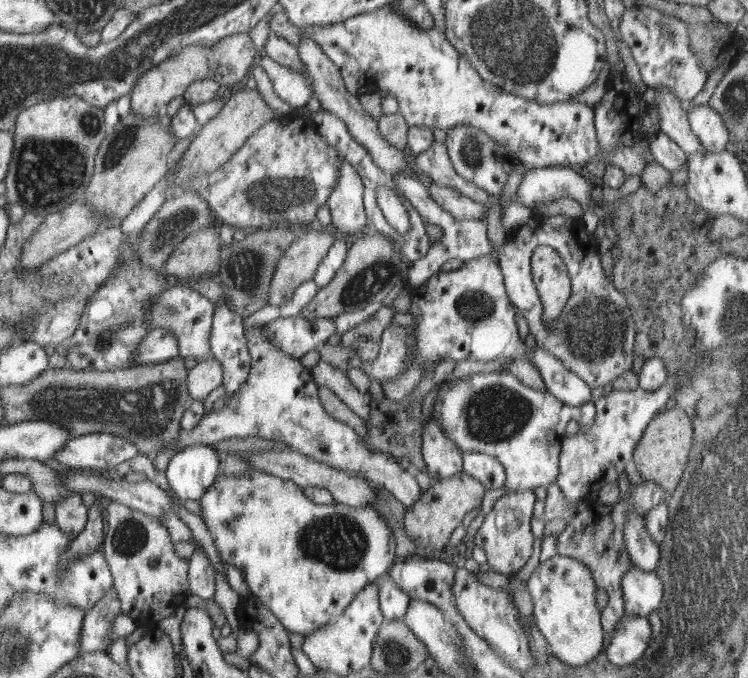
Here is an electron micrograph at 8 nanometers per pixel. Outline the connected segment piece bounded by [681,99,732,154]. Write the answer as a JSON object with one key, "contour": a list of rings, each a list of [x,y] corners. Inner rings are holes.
{"contour":[[[688,99],[681,101],[681,106],[688,116],[694,135],[700,139],[707,152],[716,154],[729,149],[732,140],[722,115],[716,109],[710,107],[708,103],[690,108]]]}

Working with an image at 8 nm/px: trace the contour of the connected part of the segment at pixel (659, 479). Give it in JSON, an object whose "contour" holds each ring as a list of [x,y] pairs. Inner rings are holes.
{"contour":[[[675,406],[664,413],[659,413],[648,423],[642,439],[634,449],[633,461],[644,480],[660,485],[664,491],[671,494],[688,469],[689,457],[692,454],[690,444],[692,422],[690,417],[682,412],[682,408]]]}

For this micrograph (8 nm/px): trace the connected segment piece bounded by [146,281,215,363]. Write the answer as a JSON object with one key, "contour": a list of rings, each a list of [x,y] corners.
{"contour":[[[171,282],[171,288],[159,297],[155,304],[146,312],[146,321],[150,324],[150,330],[154,327],[168,327],[174,331],[176,341],[178,341],[179,356],[183,359],[196,358],[196,362],[204,362],[208,358],[213,358],[210,351],[210,338],[213,332],[214,304],[188,288],[188,283]]]}

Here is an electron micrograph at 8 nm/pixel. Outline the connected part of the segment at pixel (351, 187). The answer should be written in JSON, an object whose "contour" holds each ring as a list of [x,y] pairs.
{"contour":[[[341,156],[341,178],[330,194],[328,206],[334,229],[354,235],[361,232],[368,222],[363,205],[365,187],[354,168]]]}

